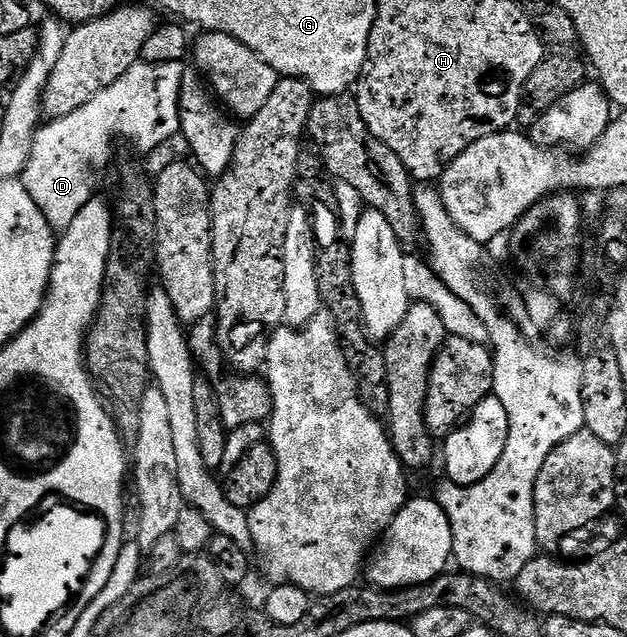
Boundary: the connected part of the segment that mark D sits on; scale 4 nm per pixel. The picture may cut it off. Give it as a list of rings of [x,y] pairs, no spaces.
[[[140,60],[77,112],[40,125],[21,181],[52,230],[67,230],[77,212],[92,201],[91,177],[95,170],[110,164],[115,138],[124,138],[147,154],[180,133],[179,89],[184,73],[184,67],[177,62],[154,66]]]

